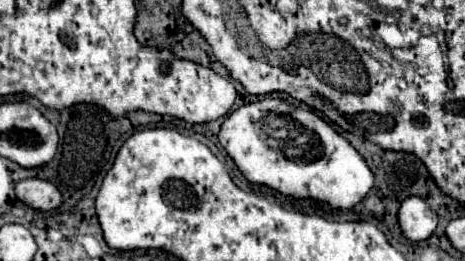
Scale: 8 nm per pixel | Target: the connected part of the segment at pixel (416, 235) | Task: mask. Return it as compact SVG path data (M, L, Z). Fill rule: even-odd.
M408 197L398 211L398 223L410 241L424 241L434 233L438 215L420 197Z

